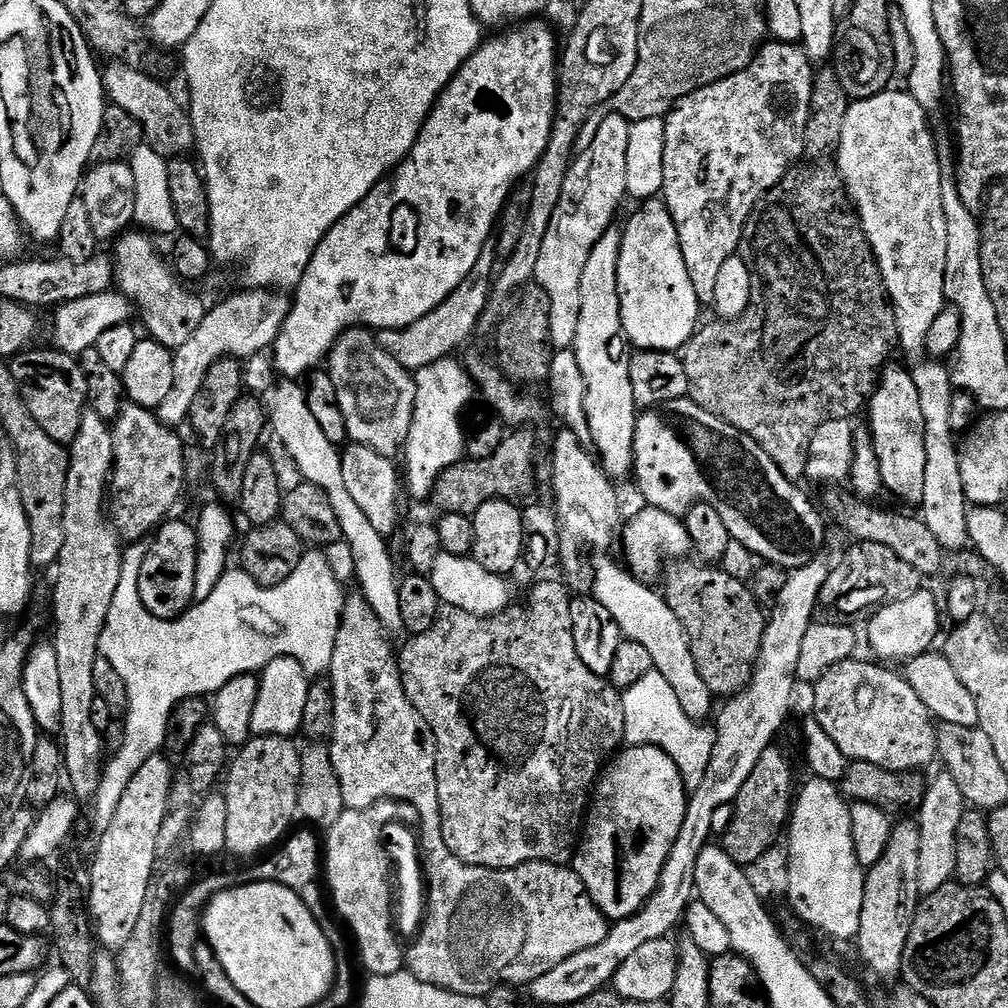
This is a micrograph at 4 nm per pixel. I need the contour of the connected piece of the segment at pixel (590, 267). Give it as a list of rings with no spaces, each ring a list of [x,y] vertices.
[[[613,226],[598,238],[582,270],[582,310],[578,314],[578,334],[574,351],[585,379],[586,418],[592,435],[591,447],[598,463],[613,481],[633,475],[636,467],[636,417],[634,386],[630,382],[630,345],[622,326],[622,306],[618,294],[618,254],[622,250],[621,229]]]

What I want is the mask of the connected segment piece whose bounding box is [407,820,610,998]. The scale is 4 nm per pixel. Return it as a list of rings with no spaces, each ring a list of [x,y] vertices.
[[[428,820],[422,821],[420,828],[418,827],[418,835],[422,843],[427,847],[428,872],[432,872],[432,916],[428,916],[428,928],[424,928],[424,940],[420,940],[420,944],[416,944],[416,948],[412,952],[412,965],[407,969],[414,978],[454,994],[486,998],[495,988],[530,985],[534,982],[534,978],[542,978],[542,974],[547,974],[550,970],[554,970],[554,966],[559,966],[561,962],[566,962],[566,958],[570,958],[582,950],[590,950],[590,946],[598,946],[600,942],[608,937],[610,931],[608,917],[600,913],[598,906],[588,896],[588,891],[584,889],[584,884],[578,878],[578,874],[573,872],[571,867],[563,864],[533,862],[504,871],[479,868],[478,866],[467,865],[466,862],[460,861],[448,849],[446,838],[442,838],[434,831],[433,821],[432,824]]]

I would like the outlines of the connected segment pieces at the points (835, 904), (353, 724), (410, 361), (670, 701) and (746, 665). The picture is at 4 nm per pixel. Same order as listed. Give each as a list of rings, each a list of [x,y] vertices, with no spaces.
[[[818,776],[799,785],[794,796],[792,815],[786,829],[786,851],[789,862],[789,890],[786,900],[805,920],[828,936],[855,941],[862,918],[862,894],[865,869],[854,854],[854,838],[850,826],[849,801],[835,783]]]
[[[361,593],[349,595],[344,601],[338,638],[334,642],[334,658],[330,669],[334,698],[334,726],[330,737],[332,761],[342,786],[345,808],[369,808],[380,800],[398,800],[420,808],[424,796],[428,802],[438,798],[435,782],[436,739],[422,714],[406,698],[400,681],[397,653],[392,652],[389,633],[378,622],[378,614],[368,605]]]
[[[490,239],[486,242],[486,246],[482,246],[482,254],[478,258],[474,270],[470,270],[470,274],[466,274],[466,278],[458,286],[458,290],[451,292],[446,298],[446,302],[442,302],[434,310],[430,310],[430,314],[426,314],[426,318],[418,318],[418,322],[414,322],[410,326],[383,329],[378,336],[380,347],[385,348],[402,367],[407,368],[413,374],[426,366],[439,365],[440,360],[446,359],[451,352],[458,351],[471,338],[472,331],[475,333],[479,329],[480,319],[492,293],[492,282],[497,268],[496,241]]]
[[[655,670],[646,674],[646,678],[634,682],[634,686],[623,689],[622,699],[624,744],[628,746],[649,744],[661,748],[678,766],[685,788],[693,790],[702,786],[702,778],[706,778],[706,766],[710,766],[710,754],[714,754],[715,731],[701,721],[686,716],[673,687]]]
[[[691,560],[669,561],[662,573],[664,586],[660,588],[664,600],[670,610],[677,615],[679,622],[685,628],[689,648],[693,652],[694,662],[697,663],[698,674],[702,681],[712,691],[713,697],[731,698],[747,686],[756,670],[756,659],[762,646],[766,616],[762,606],[754,598],[751,587],[744,581],[722,571],[714,570],[712,566],[692,563]]]

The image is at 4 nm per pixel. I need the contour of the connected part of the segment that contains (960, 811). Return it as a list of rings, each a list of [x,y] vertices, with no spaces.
[[[947,772],[927,781],[924,789],[924,801],[918,810],[918,823],[922,834],[922,850],[918,850],[918,886],[921,893],[927,894],[942,886],[953,883],[958,862],[956,835],[958,822],[962,822],[966,811],[966,801],[958,782]]]

